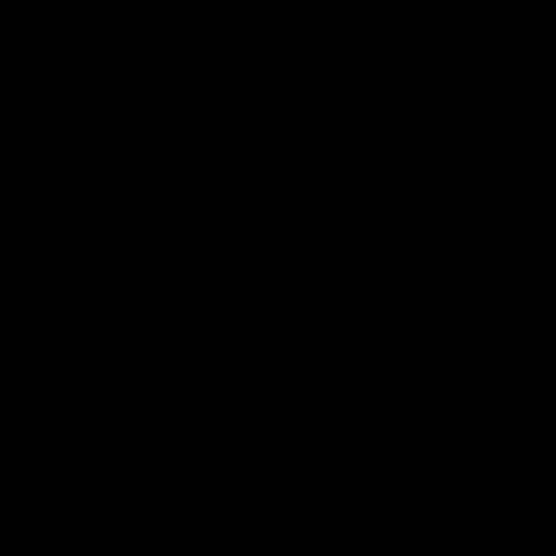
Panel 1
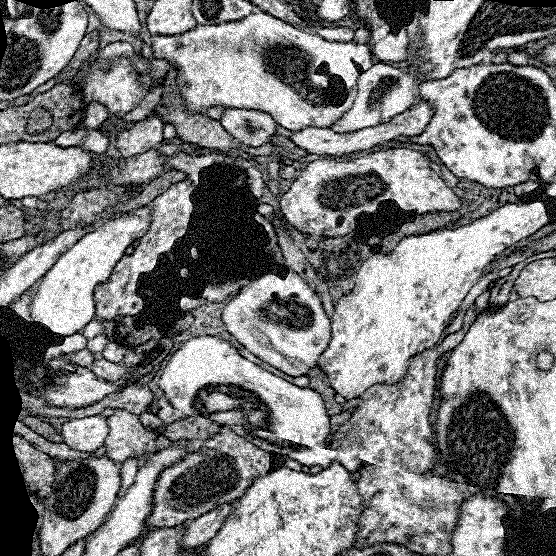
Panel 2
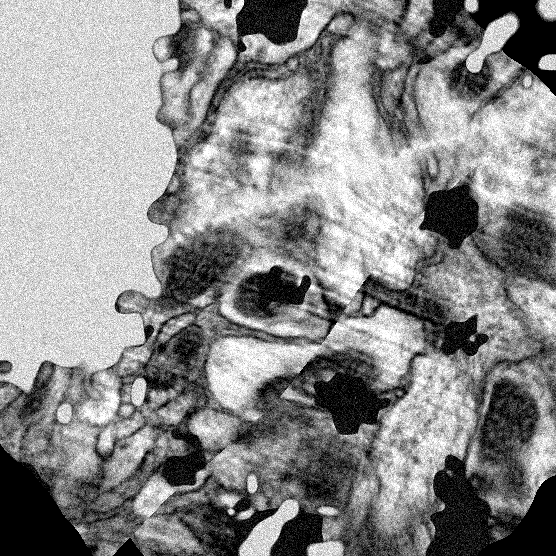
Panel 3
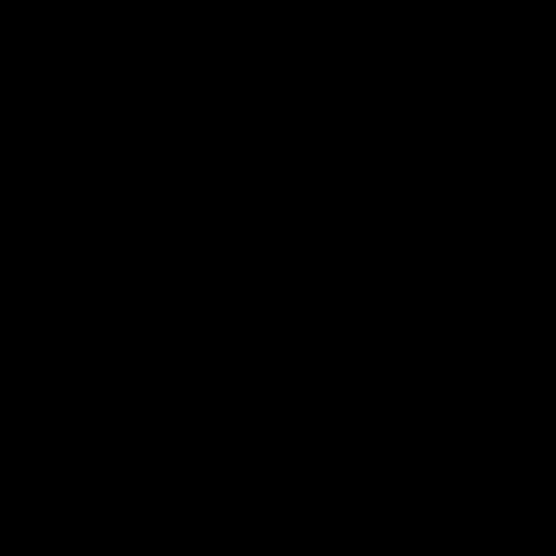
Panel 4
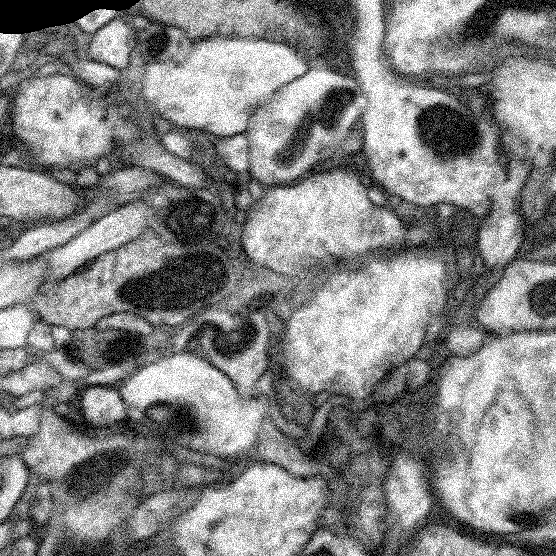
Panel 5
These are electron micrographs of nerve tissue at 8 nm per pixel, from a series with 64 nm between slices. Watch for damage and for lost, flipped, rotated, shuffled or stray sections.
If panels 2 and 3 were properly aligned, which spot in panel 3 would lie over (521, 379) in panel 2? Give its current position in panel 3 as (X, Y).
(545, 170)

